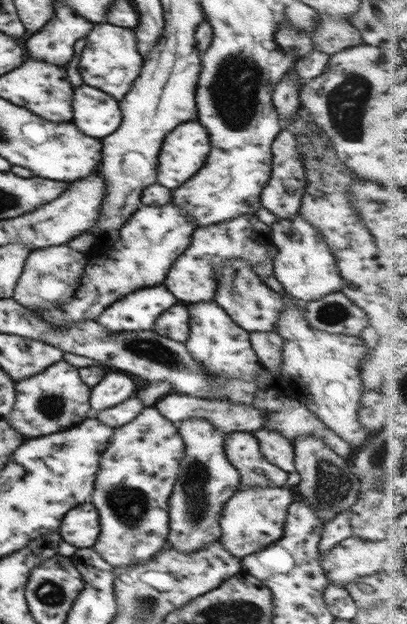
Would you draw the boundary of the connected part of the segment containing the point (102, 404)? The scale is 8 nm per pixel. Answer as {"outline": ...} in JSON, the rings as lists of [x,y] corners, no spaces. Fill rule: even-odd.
{"outline":[[[107,369],[103,379],[91,388],[90,404],[95,412],[117,405],[123,399],[129,399],[137,389],[135,381],[129,379],[128,374],[121,375],[121,373],[109,373],[109,371]]]}

